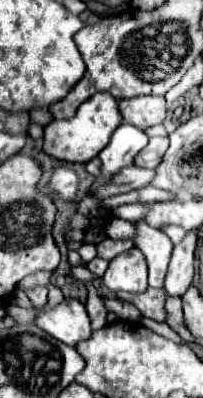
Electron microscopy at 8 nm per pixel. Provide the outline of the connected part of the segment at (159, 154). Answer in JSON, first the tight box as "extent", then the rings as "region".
{"extent":[135,138,169,168],"region":[[[151,138],[147,148],[143,148],[137,158],[135,158],[135,164],[141,166],[141,168],[155,168],[159,166],[165,150],[169,146],[169,138]]]}

